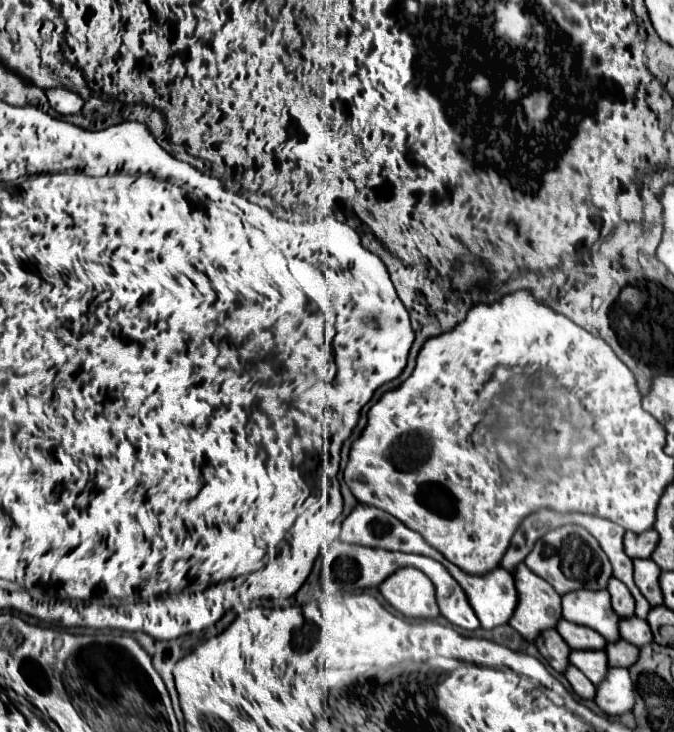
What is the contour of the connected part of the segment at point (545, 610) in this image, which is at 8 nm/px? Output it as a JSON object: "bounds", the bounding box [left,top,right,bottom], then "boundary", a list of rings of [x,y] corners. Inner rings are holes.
{"bounds":[509,564,561,642],"boundary":[[[517,564],[513,572],[517,584],[517,608],[509,624],[529,642],[533,642],[543,630],[555,628],[559,620],[559,610],[549,612],[551,608],[561,608],[561,596],[541,580],[537,574],[529,572],[525,564]]]}

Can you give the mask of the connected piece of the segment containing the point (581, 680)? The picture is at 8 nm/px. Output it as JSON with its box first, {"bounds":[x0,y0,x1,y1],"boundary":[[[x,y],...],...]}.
{"bounds":[563,664,595,700],"boundary":[[[569,664],[567,670],[563,672],[563,676],[567,678],[567,682],[571,684],[573,692],[575,692],[579,698],[591,700],[591,698],[595,696],[595,686],[585,678],[585,674],[583,674],[581,670],[577,670],[577,668],[573,668],[573,666]]]}

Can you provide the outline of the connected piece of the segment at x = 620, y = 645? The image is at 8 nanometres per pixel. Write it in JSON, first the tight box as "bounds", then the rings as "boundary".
{"bounds":[605,640,639,668],"boundary":[[[617,640],[617,642],[605,646],[605,654],[607,654],[609,666],[629,668],[631,664],[637,662],[639,648],[635,648],[633,644],[629,644],[629,642],[625,642],[625,640]]]}

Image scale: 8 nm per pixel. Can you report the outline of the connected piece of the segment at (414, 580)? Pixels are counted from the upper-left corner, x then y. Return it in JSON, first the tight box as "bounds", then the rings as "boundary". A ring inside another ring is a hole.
{"bounds":[379,568,439,618],"boundary":[[[399,568],[381,582],[379,592],[395,610],[409,618],[439,616],[435,588],[417,568]]]}

